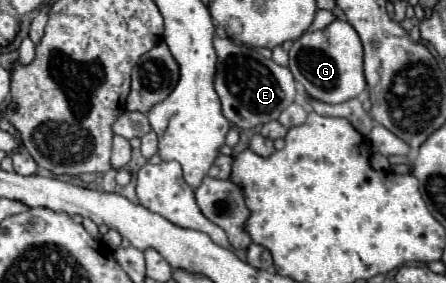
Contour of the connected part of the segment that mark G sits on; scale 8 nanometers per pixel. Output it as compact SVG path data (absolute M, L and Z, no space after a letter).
M336 19L326 29L306 31L290 47L288 69L294 79L304 87L306 95L322 103L344 103L358 97L368 85L362 69L362 43L358 33L348 21Z

